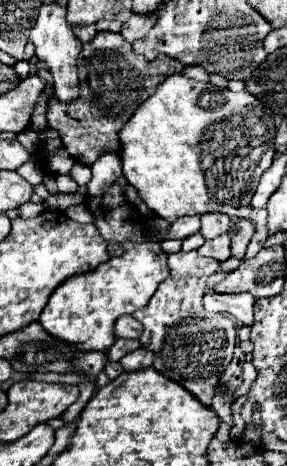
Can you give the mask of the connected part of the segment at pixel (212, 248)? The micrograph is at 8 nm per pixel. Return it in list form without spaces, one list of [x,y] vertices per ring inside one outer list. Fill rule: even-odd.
[[[227,232],[223,236],[215,238],[215,240],[207,240],[197,252],[201,256],[209,256],[209,258],[215,258],[219,262],[225,262],[225,250],[229,250],[229,242],[231,242],[231,238],[229,238],[229,232]]]

